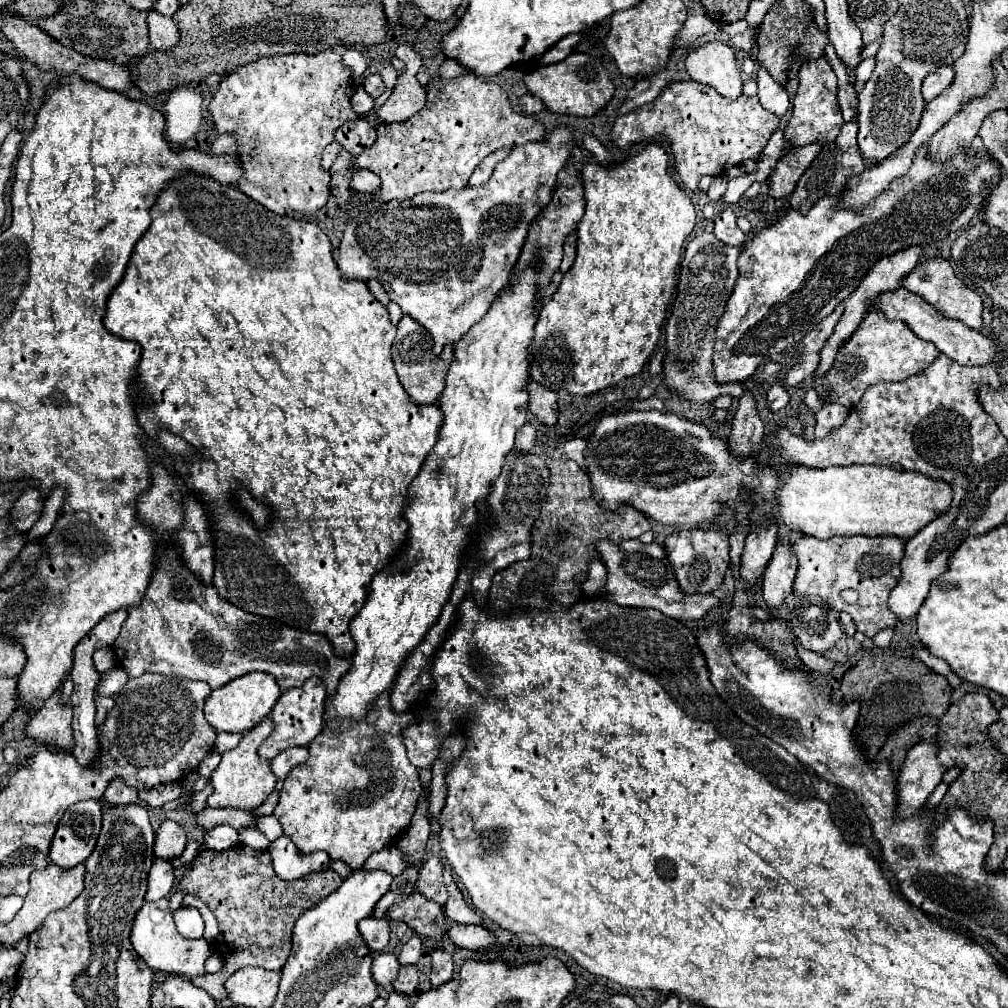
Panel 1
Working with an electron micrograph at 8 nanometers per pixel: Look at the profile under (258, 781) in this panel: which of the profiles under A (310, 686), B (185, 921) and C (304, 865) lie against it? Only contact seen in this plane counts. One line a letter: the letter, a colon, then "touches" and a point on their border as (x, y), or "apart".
A: touches (265, 739)
B: apart
C: apart

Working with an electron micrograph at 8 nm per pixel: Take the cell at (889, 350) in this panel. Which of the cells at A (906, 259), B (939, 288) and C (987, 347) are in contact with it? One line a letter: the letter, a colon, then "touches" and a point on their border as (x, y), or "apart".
A: touches (844, 343)
B: apart
C: touches (908, 326)

